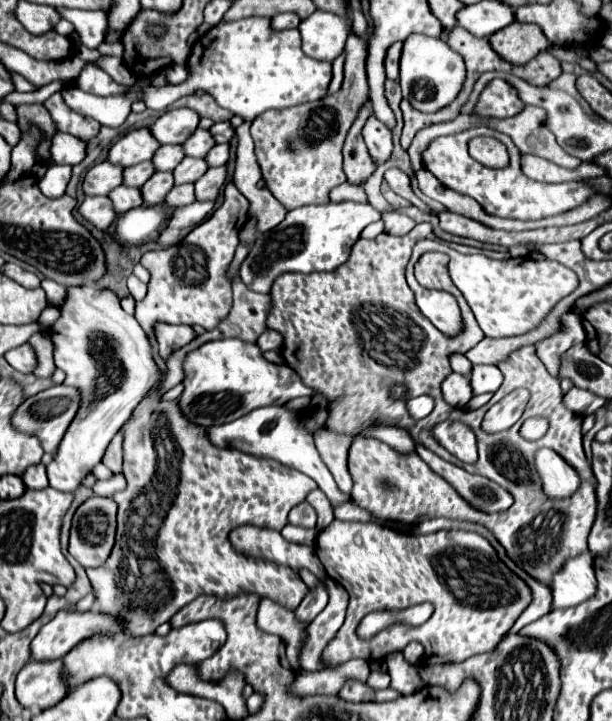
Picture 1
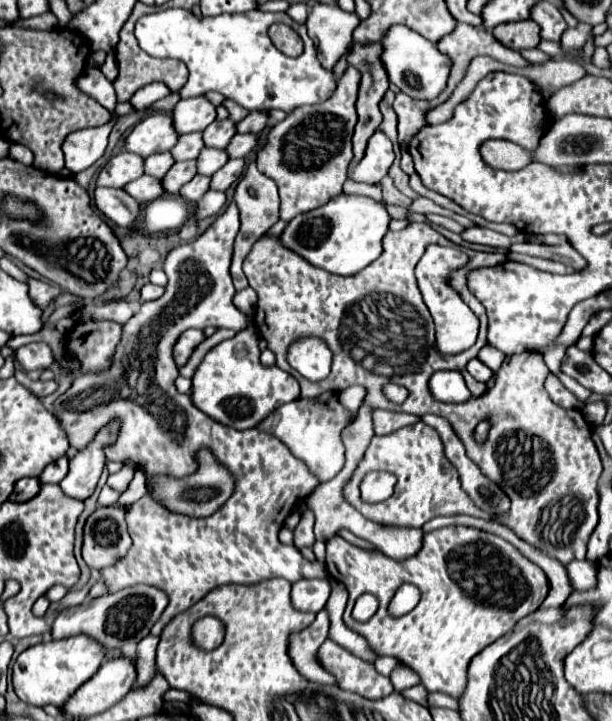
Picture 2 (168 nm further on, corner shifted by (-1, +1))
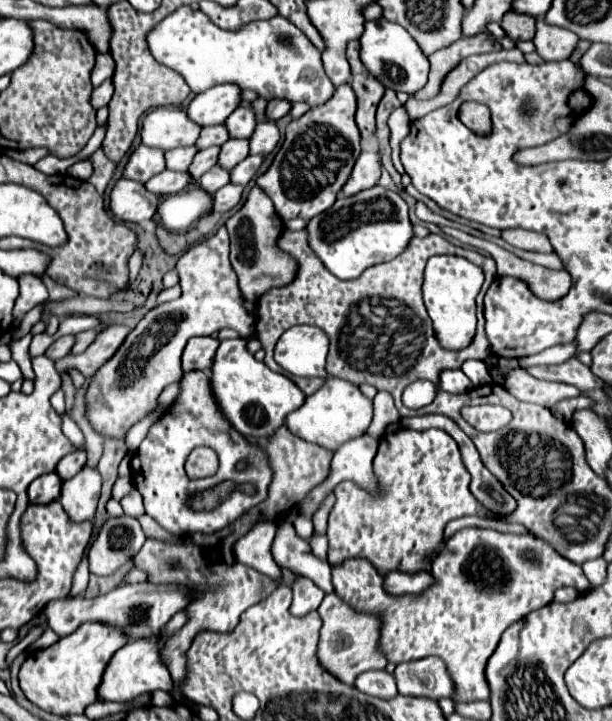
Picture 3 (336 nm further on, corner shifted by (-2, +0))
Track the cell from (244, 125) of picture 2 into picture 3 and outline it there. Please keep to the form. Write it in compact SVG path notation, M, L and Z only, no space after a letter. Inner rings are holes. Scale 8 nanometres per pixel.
M273 101L267 107L267 117L271 121L277 121L277 119L285 117L289 113L289 109L291 109L291 101Z

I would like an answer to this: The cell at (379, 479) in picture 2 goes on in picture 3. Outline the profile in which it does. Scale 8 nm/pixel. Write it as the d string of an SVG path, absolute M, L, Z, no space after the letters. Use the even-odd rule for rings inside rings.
M367 433L343 443L335 451L329 479L309 493L309 497L303 501L303 507L299 509L299 513L313 517L313 513L317 511L317 507L321 505L325 495L329 491L333 491L345 479L355 481L357 485L365 487L371 493L371 489L377 487L377 479L375 479L373 467L371 467L373 457L377 453L377 443L379 441Z

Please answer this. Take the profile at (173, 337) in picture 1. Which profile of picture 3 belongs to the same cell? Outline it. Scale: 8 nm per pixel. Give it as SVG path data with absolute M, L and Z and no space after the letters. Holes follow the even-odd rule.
M215 337L191 339L183 351L183 371L193 371L193 369L207 371L207 369L211 369L217 347L219 347L219 339L215 339Z

